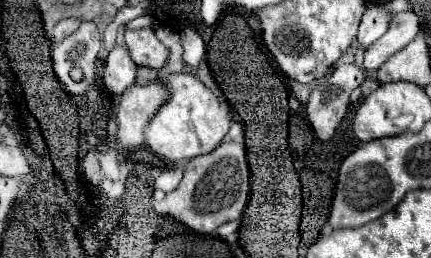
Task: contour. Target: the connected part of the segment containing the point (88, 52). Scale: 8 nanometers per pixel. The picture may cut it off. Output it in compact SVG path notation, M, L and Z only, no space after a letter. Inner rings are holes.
M83 23L77 33L73 33L71 37L63 39L53 47L51 55L53 55L55 73L59 81L63 81L69 93L83 95L87 93L89 85L95 81L95 63L97 63L99 47L101 47L101 35L95 23ZM73 67L83 69L83 81L75 83L69 77L69 71Z

